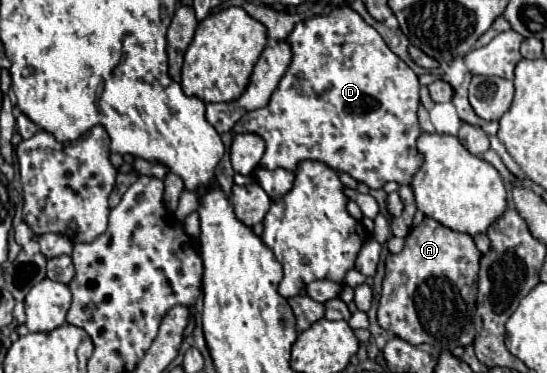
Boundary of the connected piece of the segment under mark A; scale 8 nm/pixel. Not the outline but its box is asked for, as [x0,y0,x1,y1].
[378,218,480,350]

